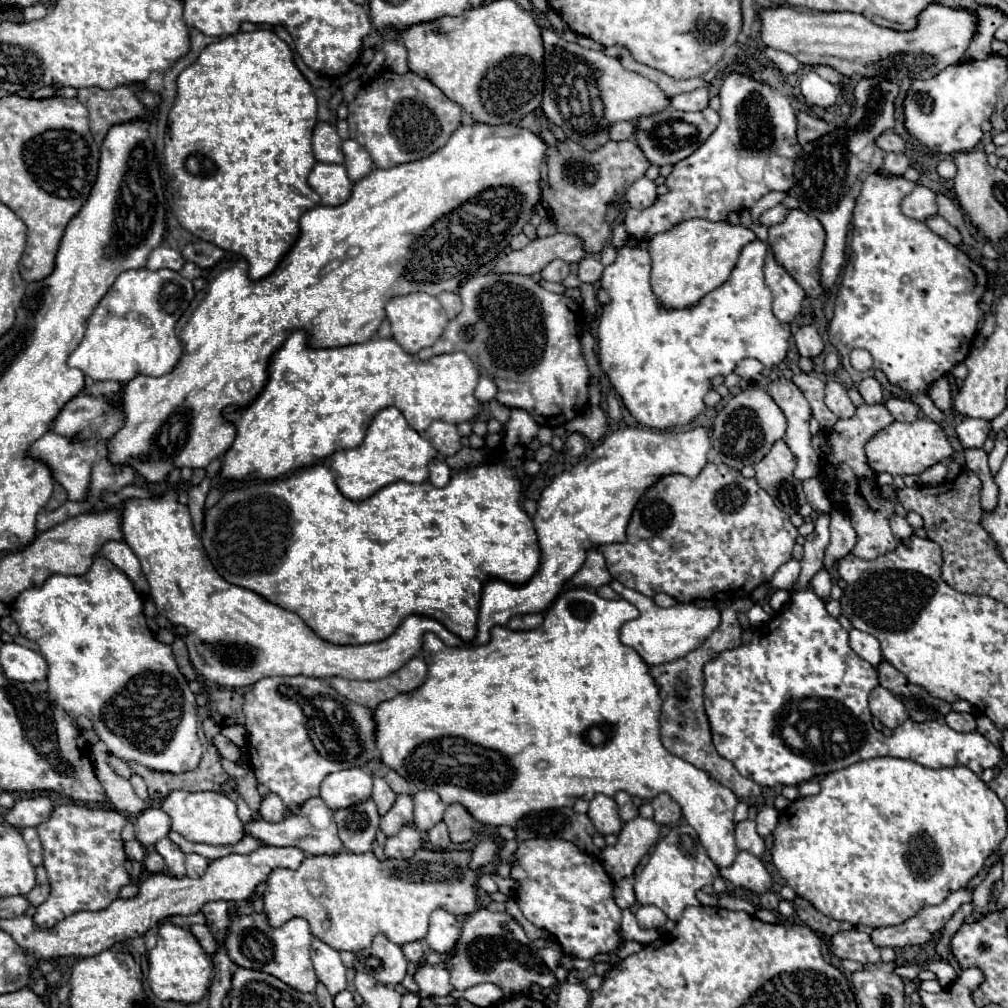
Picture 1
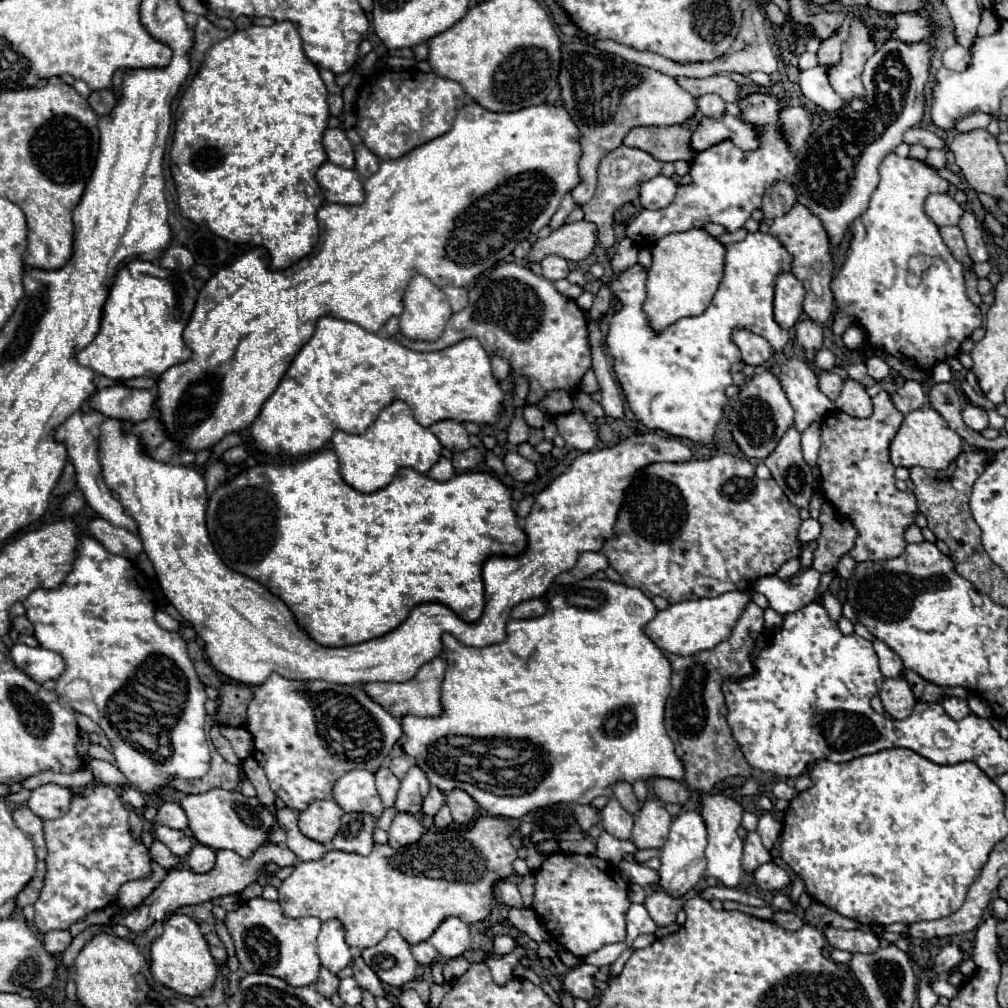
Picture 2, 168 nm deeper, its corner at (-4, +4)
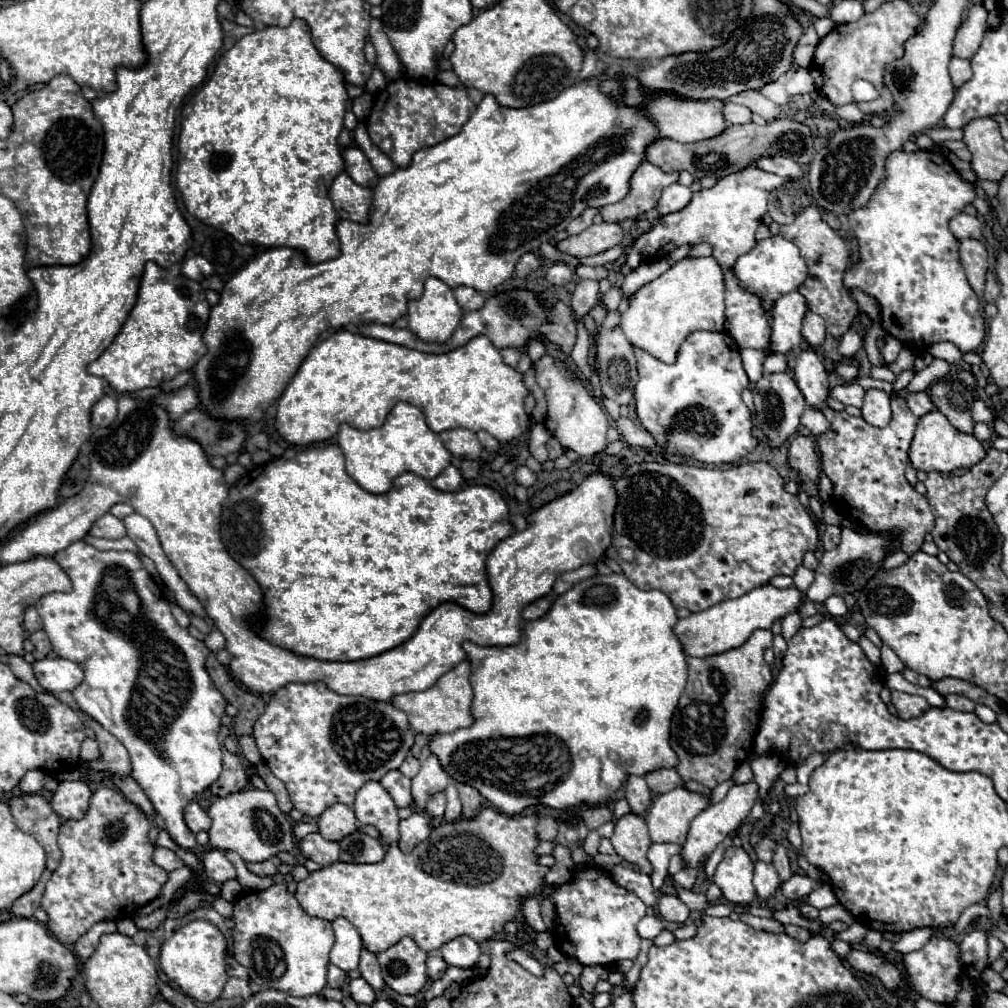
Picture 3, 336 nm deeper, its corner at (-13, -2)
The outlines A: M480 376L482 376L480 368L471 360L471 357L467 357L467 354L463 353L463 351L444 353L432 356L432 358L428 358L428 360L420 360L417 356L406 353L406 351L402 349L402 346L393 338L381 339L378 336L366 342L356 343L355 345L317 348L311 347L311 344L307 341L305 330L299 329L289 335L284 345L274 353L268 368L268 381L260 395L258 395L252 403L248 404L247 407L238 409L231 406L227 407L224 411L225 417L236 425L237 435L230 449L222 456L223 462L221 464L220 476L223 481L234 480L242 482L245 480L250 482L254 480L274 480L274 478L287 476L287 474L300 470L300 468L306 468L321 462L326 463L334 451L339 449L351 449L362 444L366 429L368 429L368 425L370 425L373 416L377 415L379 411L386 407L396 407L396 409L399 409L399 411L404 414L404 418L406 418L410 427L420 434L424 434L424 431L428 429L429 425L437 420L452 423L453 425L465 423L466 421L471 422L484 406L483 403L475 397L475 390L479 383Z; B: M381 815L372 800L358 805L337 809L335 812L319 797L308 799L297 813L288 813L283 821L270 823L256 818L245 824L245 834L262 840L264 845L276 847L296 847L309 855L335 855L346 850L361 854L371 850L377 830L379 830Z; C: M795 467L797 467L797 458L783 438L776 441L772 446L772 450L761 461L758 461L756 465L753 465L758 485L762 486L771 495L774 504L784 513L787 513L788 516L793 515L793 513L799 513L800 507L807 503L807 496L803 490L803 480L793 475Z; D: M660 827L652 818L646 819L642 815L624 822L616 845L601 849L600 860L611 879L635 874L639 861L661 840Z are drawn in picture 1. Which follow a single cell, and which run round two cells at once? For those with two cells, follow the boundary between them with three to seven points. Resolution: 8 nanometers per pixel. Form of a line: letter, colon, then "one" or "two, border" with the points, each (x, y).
A: one
B: two, border (333, 812), (332, 816), (335, 820), (337, 833), (343, 849)
C: one
D: one

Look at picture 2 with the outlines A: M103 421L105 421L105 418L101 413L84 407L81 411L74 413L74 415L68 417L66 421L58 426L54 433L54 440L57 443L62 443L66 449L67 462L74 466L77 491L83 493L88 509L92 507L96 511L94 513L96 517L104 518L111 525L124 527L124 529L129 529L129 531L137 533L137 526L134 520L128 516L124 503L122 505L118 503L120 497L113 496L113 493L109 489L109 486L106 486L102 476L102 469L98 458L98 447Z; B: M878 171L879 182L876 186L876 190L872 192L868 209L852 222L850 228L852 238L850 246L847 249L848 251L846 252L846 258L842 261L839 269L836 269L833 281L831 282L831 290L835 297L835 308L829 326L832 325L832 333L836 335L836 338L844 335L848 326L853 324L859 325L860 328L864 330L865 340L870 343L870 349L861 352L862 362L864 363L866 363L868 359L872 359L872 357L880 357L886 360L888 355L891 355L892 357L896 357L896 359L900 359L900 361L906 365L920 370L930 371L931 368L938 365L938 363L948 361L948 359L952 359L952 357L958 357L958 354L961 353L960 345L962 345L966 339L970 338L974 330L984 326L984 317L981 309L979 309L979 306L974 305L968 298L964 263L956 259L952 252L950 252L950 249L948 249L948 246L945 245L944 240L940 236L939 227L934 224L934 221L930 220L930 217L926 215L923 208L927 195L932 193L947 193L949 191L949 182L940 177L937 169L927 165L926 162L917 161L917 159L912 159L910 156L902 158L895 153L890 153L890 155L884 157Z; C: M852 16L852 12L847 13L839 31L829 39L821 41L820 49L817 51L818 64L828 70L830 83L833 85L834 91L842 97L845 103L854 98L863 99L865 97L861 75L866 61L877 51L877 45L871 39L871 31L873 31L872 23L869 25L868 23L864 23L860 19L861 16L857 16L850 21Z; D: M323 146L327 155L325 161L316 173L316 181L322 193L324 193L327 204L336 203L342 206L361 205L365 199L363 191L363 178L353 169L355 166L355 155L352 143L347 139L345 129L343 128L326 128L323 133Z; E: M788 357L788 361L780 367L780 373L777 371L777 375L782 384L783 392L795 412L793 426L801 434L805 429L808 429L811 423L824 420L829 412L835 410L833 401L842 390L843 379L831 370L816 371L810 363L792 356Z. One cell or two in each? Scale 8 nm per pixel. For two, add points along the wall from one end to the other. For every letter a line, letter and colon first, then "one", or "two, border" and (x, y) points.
A: one
B: one
C: two, border (851, 21), (848, 35), (840, 48), (839, 63), (828, 70)
D: two, border (327, 160), (340, 165), (352, 168)
E: two, border (816, 371), (817, 386), (832, 402)

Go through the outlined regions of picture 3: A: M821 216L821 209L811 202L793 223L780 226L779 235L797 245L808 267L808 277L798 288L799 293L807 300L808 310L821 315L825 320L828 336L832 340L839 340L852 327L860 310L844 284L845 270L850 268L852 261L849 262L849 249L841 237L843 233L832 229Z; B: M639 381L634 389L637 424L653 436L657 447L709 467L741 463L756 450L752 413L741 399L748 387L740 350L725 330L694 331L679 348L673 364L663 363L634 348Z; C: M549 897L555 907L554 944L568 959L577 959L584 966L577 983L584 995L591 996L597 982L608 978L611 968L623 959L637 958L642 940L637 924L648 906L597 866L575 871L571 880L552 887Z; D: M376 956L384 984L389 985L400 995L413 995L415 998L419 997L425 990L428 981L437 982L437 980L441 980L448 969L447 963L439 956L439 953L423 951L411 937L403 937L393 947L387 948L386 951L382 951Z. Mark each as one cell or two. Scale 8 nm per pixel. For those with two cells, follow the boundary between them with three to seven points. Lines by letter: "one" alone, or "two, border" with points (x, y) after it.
A: one
B: one
C: two, border (584, 967), (594, 965), (611, 967)
D: two, border (430, 953), (425, 962), (426, 975), (429, 980)

